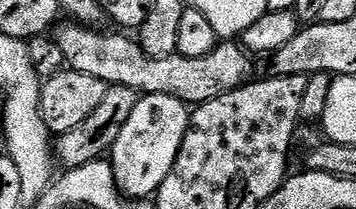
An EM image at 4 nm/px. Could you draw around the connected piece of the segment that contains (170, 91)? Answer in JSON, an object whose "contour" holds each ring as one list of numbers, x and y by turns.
{"contour":[[65,19,52,30,51,35,59,43,68,68,95,75,95,79,103,79,106,87,122,85,133,89,138,95,171,95,190,107,196,107,211,99,219,99,219,95,227,95,227,91,235,91,250,84,255,77,254,54,233,39,222,40,207,55,184,57,182,53,175,52,166,57,152,57,143,51,140,40,133,38,132,41,129,38,132,36,121,31,101,31,100,28]]}

